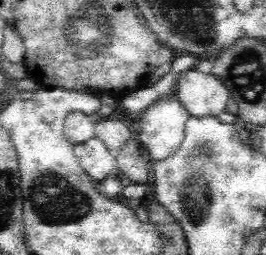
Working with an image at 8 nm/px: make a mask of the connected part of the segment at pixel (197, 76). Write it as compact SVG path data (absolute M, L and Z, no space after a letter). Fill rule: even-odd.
M191 68L185 74L179 74L175 86L181 104L191 116L219 116L225 112L227 102L231 100L231 90L219 80L213 72L203 68Z

